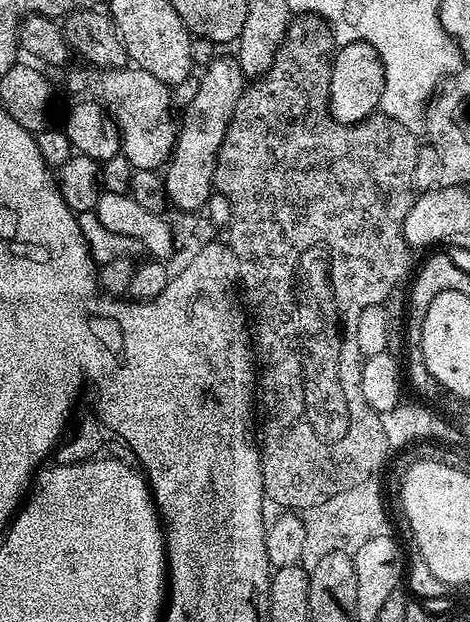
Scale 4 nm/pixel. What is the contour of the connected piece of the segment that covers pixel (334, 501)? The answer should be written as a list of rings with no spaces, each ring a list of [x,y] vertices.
[[[357,489],[345,490],[303,513],[304,550],[311,557],[316,558],[334,551],[355,550],[373,537],[386,536],[392,532],[383,498],[374,494],[360,496],[358,493],[360,492]]]

